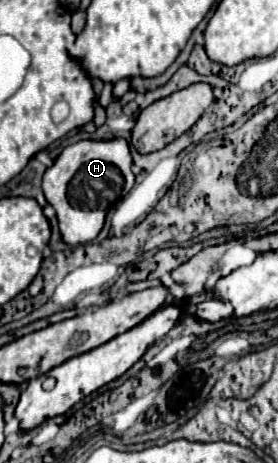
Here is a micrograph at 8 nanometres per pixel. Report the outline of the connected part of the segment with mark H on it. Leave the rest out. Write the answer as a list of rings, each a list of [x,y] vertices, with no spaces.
[[[121,137],[83,139],[61,151],[43,175],[43,193],[57,213],[61,239],[67,245],[91,243],[99,235],[107,211],[121,201],[135,183],[131,165],[129,145]]]

